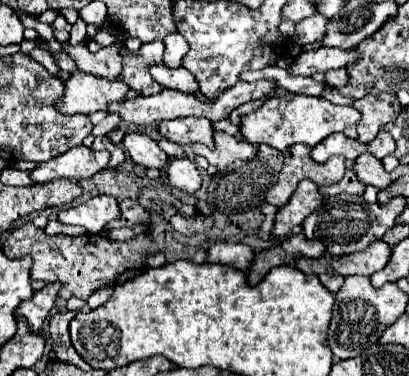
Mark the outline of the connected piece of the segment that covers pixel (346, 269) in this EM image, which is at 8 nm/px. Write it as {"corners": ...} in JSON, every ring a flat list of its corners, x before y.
{"corners":[[376,241,372,243,368,249,360,251,360,253,352,253,352,255,344,255,344,257,332,257,326,255,324,259,298,259,296,267,302,273,332,273,332,275,364,275,364,277,372,277,374,273,382,271,386,267,386,263,390,261,392,249,390,245,386,245,384,241]]}

